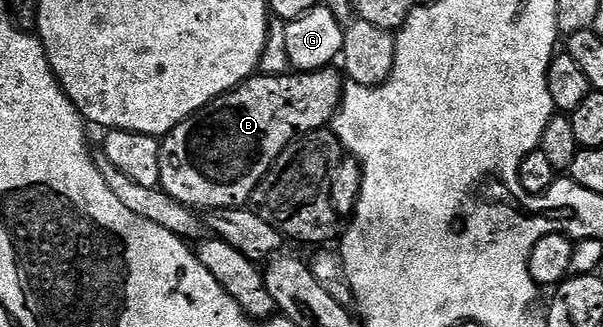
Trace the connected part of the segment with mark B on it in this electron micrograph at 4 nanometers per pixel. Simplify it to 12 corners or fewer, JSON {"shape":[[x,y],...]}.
{"shape":[[334,67],[256,74],[162,137],[159,187],[242,208],[343,101]]}

